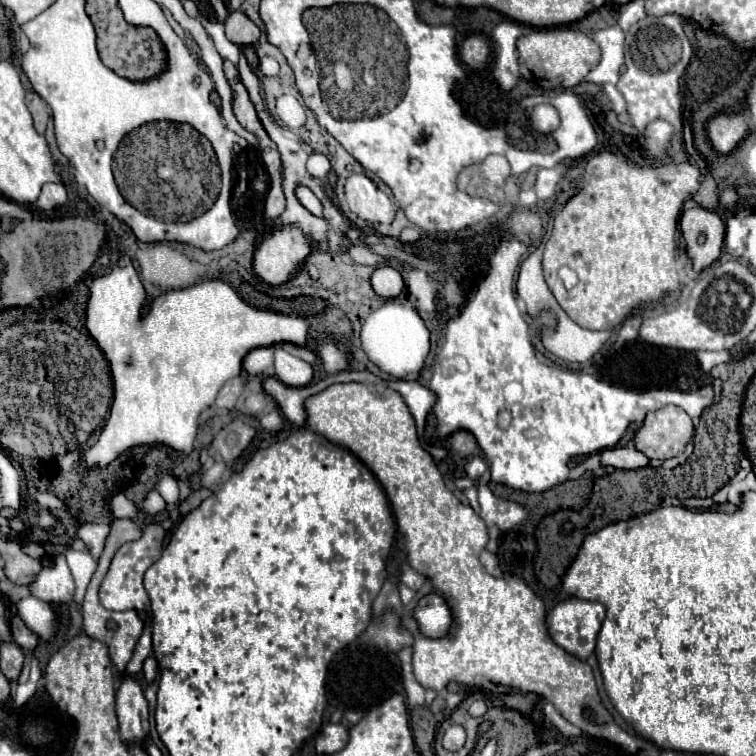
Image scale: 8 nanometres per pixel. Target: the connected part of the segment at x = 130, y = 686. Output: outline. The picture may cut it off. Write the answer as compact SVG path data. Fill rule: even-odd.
M124 677L116 691L116 715L124 741L142 743L148 737L148 703L142 687L132 677Z

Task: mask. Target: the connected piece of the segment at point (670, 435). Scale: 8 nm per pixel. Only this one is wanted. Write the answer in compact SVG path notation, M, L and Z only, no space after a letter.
M666 405L646 415L644 425L634 435L634 445L648 459L672 459L684 453L694 435L692 419L676 405Z

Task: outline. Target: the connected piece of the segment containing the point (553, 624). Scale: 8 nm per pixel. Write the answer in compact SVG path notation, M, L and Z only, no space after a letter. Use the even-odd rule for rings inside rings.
M566 599L560 601L546 617L546 625L550 631L550 637L556 645L560 645L568 655L586 661L590 655L590 649L594 649L594 633L596 633L596 621L602 621L604 609L596 605L596 601L588 603L584 599Z

